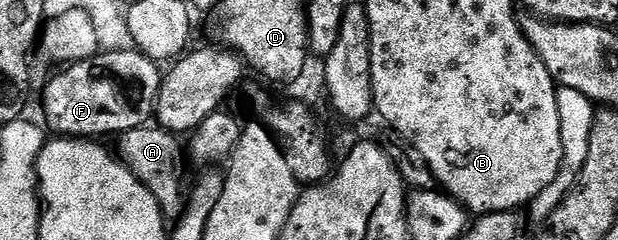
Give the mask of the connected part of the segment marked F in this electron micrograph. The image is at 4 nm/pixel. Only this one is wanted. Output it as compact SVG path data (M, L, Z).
M137 50L102 52L69 65L59 76L51 75L41 89L45 127L62 138L118 138L123 132L149 125L164 75L158 68L159 61Z

